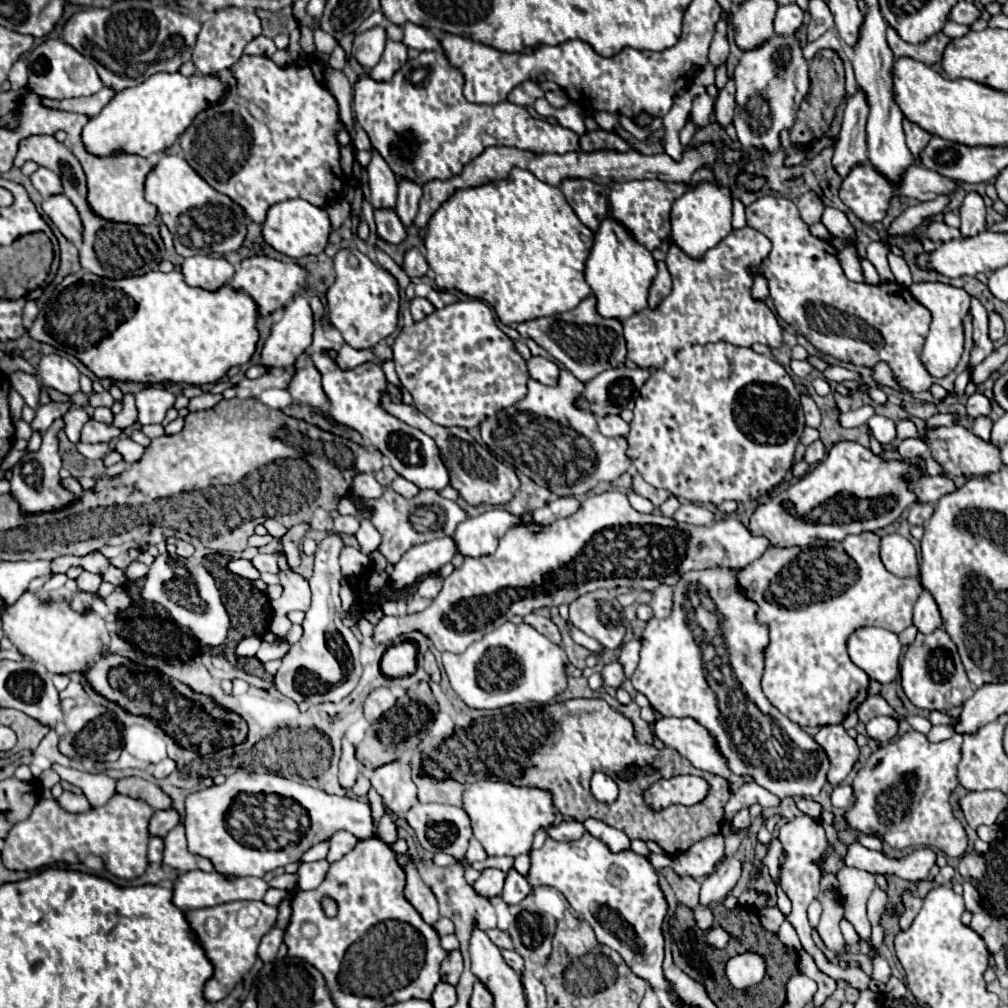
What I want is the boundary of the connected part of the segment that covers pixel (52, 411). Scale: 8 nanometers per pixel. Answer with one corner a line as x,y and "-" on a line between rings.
50,401
48,405
42,405
40,409
36,409
36,419
30,423
34,431
46,431
54,419
62,417
68,409
72,407
72,403
54,403

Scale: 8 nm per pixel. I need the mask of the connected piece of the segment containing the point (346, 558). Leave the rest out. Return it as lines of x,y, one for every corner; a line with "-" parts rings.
344,547
340,553
340,567
344,576
359,575
368,566
368,557
354,547

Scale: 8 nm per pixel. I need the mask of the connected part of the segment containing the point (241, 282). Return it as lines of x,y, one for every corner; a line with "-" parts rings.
250,257
240,263
240,269
228,281
228,285
232,289
246,291
256,301
260,315
268,315
282,309
298,293
298,289
306,285
306,275
308,275
306,269
302,269
296,263
284,263
270,257

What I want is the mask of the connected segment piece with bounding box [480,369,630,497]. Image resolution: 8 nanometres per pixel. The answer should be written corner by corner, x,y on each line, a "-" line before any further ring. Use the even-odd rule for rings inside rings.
560,369
558,383
554,387
530,379
528,395
512,405
512,411
492,415
480,423
482,441
496,455
496,459
516,467
558,497
578,497
588,493
600,481
614,481
630,467
626,439
604,437
598,431
596,417
592,413
578,411
572,405
582,391
584,383
580,383
566,369

